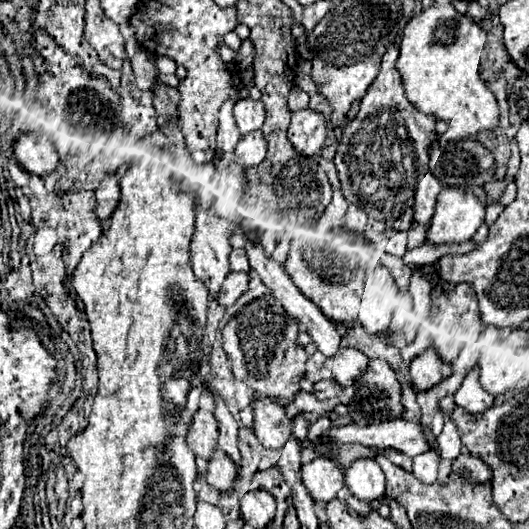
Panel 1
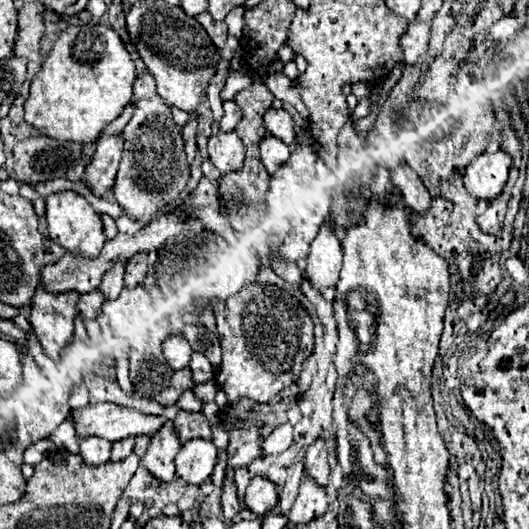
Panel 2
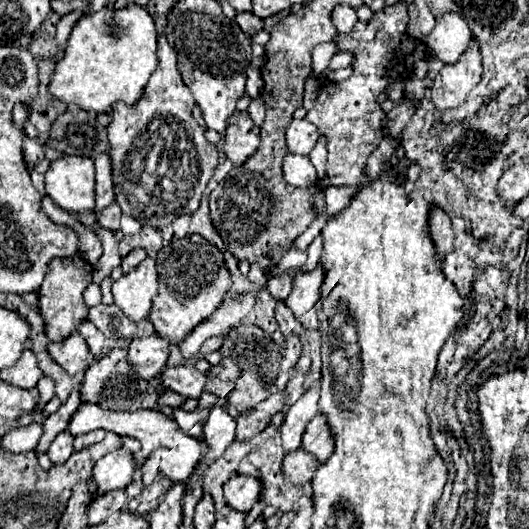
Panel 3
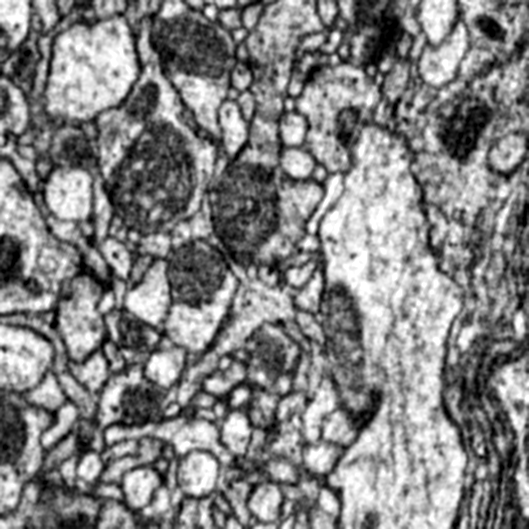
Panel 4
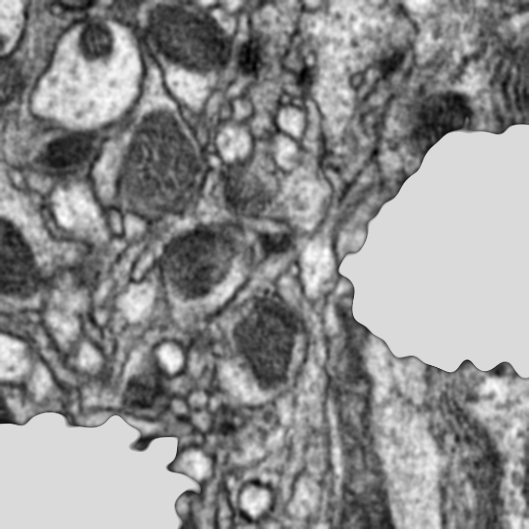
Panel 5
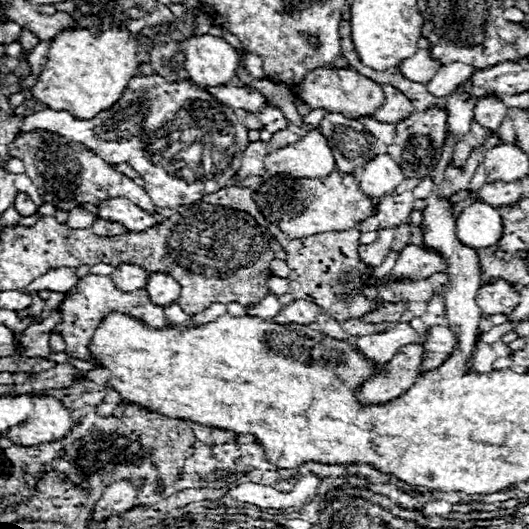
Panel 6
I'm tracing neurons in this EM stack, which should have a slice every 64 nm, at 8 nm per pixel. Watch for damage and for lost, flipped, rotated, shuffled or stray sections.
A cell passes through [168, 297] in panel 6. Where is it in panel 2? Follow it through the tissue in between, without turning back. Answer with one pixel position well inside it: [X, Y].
[273, 153]

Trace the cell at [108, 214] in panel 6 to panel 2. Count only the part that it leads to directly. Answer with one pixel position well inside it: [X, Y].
[226, 152]

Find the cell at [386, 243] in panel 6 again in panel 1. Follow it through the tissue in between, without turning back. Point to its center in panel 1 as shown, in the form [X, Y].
[318, 368]

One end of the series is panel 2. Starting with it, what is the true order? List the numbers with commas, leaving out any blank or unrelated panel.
2, 5, 1, 3, 4, 6

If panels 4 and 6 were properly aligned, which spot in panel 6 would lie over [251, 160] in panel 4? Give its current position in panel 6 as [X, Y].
[161, 239]

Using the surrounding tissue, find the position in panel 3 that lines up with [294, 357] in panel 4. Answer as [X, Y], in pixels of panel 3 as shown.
[291, 353]

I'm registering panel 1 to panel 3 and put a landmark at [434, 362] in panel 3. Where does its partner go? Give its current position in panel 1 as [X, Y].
[90, 336]

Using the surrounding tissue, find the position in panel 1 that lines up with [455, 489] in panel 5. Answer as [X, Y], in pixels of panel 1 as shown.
[72, 476]

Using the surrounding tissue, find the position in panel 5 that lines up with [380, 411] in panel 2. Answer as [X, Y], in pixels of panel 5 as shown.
[372, 416]

